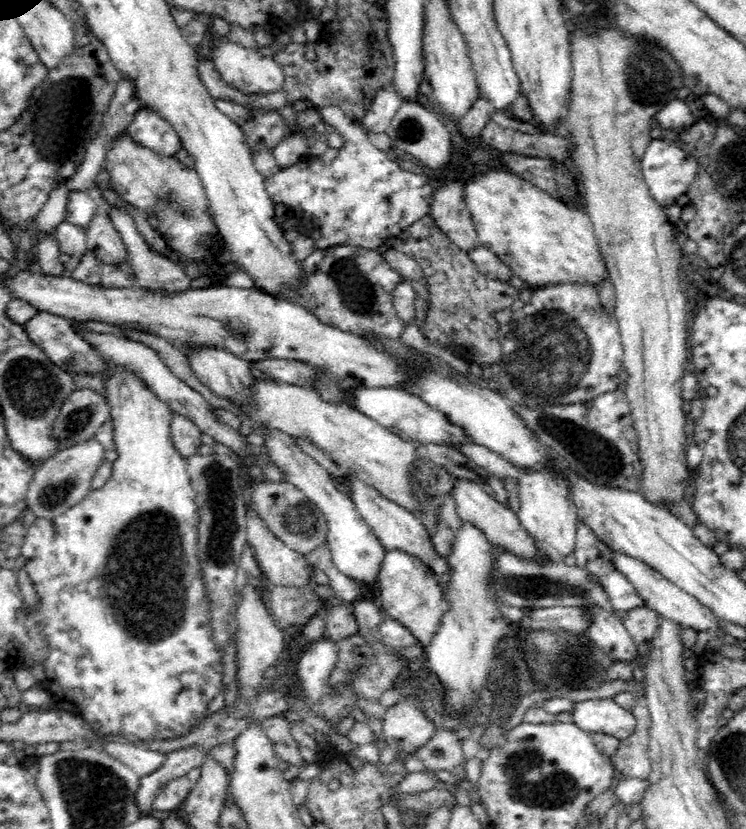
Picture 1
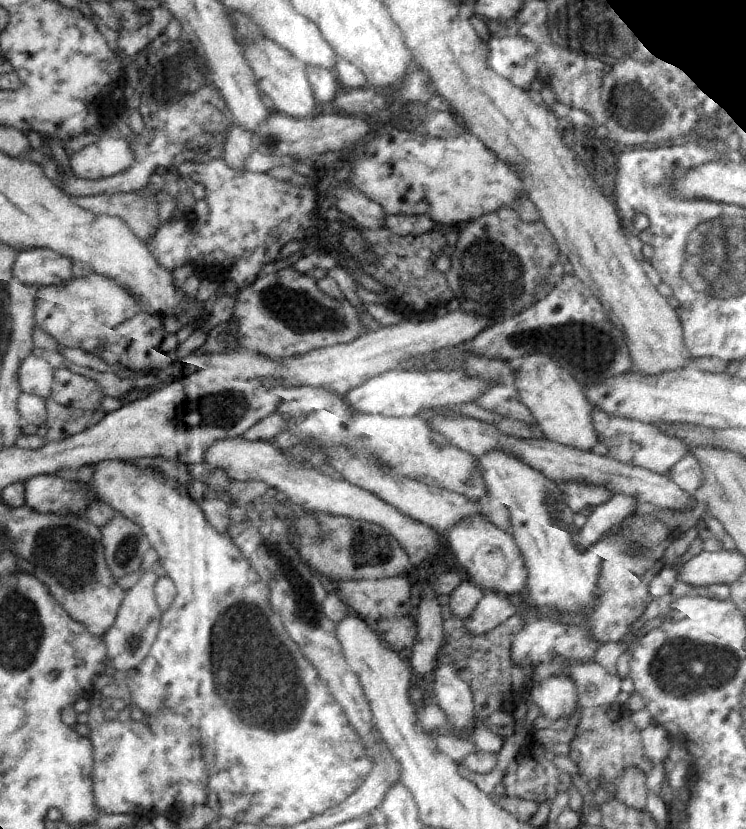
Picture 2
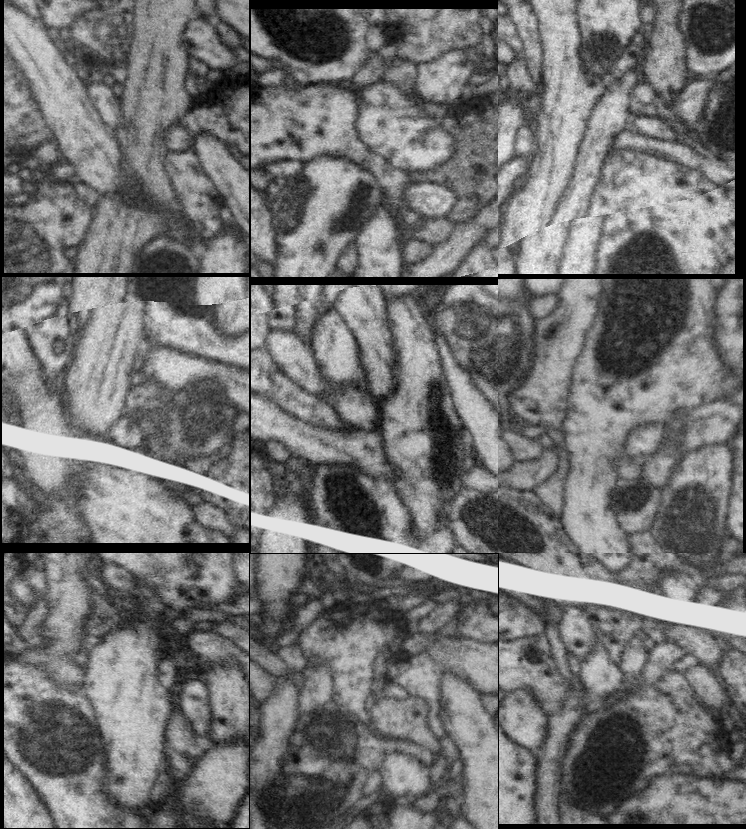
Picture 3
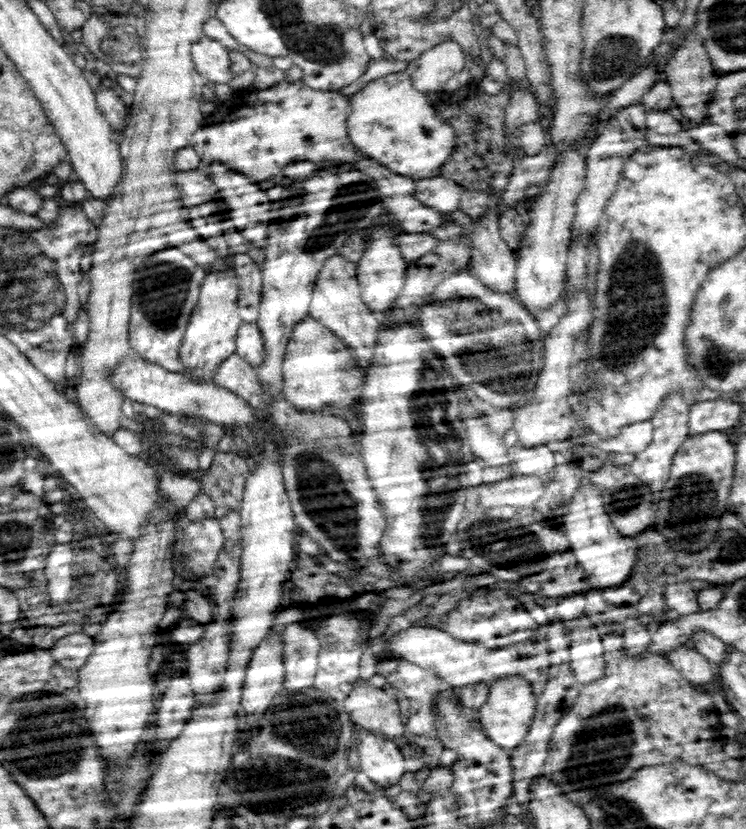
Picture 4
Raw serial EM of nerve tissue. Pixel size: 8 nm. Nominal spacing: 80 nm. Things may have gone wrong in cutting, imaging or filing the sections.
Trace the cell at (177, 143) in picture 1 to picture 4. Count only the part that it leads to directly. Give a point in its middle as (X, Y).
(507, 714)

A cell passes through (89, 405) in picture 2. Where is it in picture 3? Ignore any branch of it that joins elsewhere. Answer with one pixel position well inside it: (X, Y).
(577, 635)

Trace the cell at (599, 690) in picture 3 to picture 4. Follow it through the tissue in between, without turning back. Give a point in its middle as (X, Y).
(588, 663)

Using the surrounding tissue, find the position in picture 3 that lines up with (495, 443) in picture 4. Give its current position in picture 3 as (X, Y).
(493, 433)

